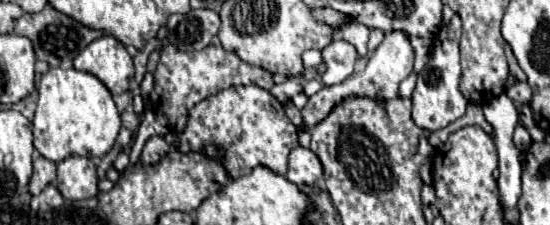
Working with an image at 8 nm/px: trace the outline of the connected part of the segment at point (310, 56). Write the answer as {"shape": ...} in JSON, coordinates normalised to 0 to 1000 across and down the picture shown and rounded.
{"shape":[[[555,222],[551,231],[555,311],[573,311],[580,284],[584,284],[584,231],[580,222]]]}

